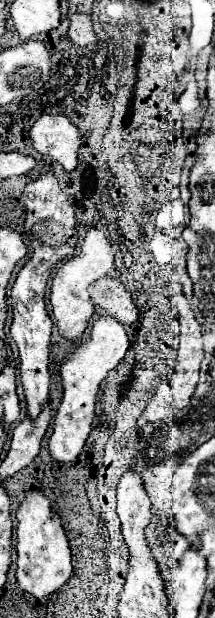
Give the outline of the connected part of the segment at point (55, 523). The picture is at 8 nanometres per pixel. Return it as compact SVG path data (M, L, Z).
M30 493L16 511L18 543L16 543L16 583L24 593L38 595L40 579L40 597L48 597L58 591L72 575L72 551L70 541L64 533L60 517L52 511L50 501L42 493Z

